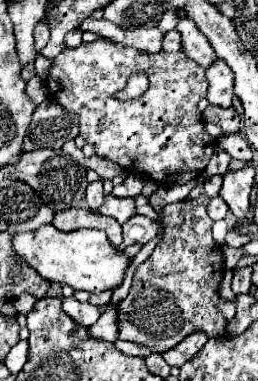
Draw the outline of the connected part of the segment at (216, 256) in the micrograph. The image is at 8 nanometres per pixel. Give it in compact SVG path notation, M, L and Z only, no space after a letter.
M201 195L197 199L163 207L163 241L155 247L153 255L137 267L131 291L119 305L119 339L147 345L157 353L165 353L195 331L203 331L207 337L219 337L225 333L227 319L217 307L219 283L225 267L221 247L211 237L213 221L207 215L207 203L209 197Z

